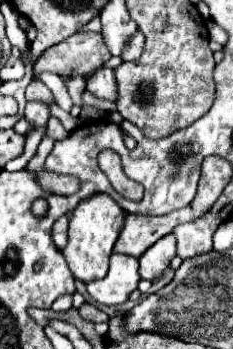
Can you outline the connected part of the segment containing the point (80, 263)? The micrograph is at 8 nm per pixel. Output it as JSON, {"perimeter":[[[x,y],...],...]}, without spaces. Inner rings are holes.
{"perimeter":[[[94,195],[82,201],[70,215],[70,231],[68,231],[68,245],[64,247],[66,263],[72,275],[84,283],[94,279],[102,279],[108,273],[108,257],[112,247],[122,231],[126,213],[116,205],[116,201],[108,195]]]}

